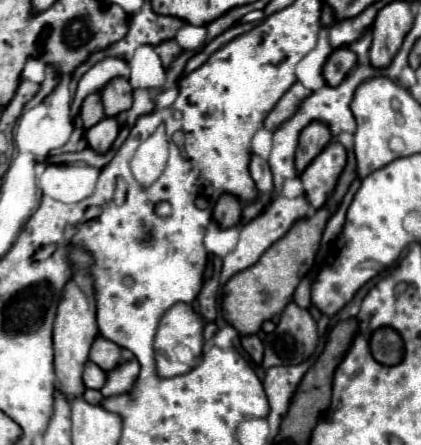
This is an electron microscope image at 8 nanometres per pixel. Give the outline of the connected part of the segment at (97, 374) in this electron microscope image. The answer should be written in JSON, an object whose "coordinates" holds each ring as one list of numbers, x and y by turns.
{"coordinates":[[86,362,82,380,84,380,84,386,86,386,86,388,96,388,96,390,100,390,100,388,104,386,104,382,106,382,106,372,104,372,102,368,98,368,94,362]]}

